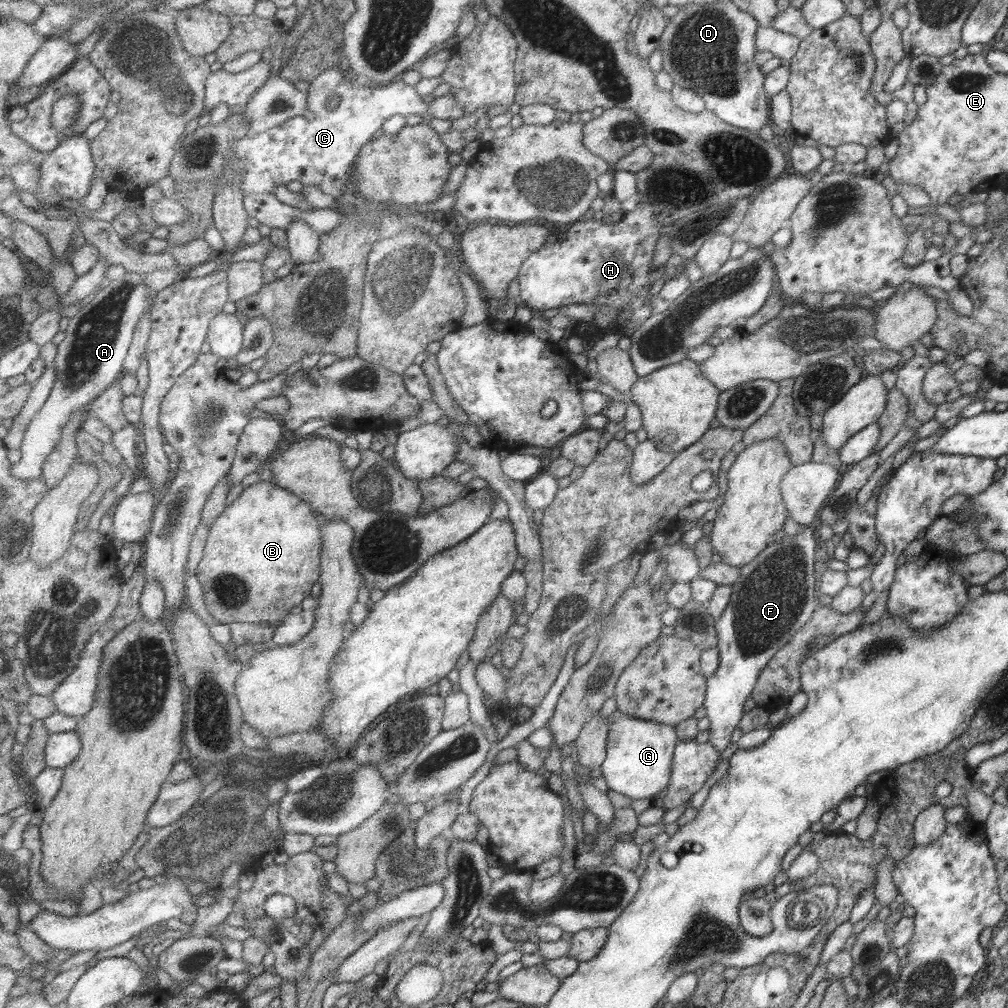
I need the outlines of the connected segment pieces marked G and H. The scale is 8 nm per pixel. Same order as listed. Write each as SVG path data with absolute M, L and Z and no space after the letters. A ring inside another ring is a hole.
M615 710L607 716L606 756L600 765L601 773L609 790L622 796L627 796L631 800L639 798L652 799L659 792L663 793L670 778L670 763L678 737L674 727L664 725L651 720L641 720L630 717Z
M642 202L632 212L625 212L616 224L608 226L603 220L574 223L561 242L546 243L523 264L518 276L520 299L535 313L561 308L567 304L589 303L595 307L593 319L585 322L587 340L597 340L600 335L617 333L629 336L641 323L650 318L651 304L647 300L650 271L655 241L661 228L648 202ZM615 309L615 319L605 326L598 324L603 310ZM620 313L623 313L623 319ZM622 321L622 325L618 325Z

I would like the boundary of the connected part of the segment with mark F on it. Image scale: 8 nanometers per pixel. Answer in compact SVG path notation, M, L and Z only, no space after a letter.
M801 525L801 530L799 532L796 532L795 535L785 535L782 539L772 540L768 543L768 545L751 560L751 562L747 562L745 566L743 566L740 569L739 577L737 577L737 580L733 582L731 585L732 591L731 596L729 599L729 602L727 603L727 606L723 609L723 612L719 615L719 618L717 618L714 622L714 628L716 631L716 638L717 638L717 645L716 650L718 651L718 668L716 669L716 672L712 675L706 678L706 690L704 695L704 702L702 703L702 708L705 709L705 718L709 718L709 736L708 736L708 743L711 744L713 748L715 748L715 751L717 751L719 754L725 750L725 747L729 742L731 742L731 733L735 728L737 728L740 718L743 716L743 704L745 704L745 700L747 700L747 697L752 692L752 689L754 688L757 676L759 675L759 672L765 667L765 664L770 661L770 659L776 655L776 653L779 651L779 648L782 648L790 639L793 634L801 626L805 625L811 618L813 611L817 607L817 592L815 591L815 578L813 577L813 558L815 555L815 539L813 538L813 529L807 526Z

